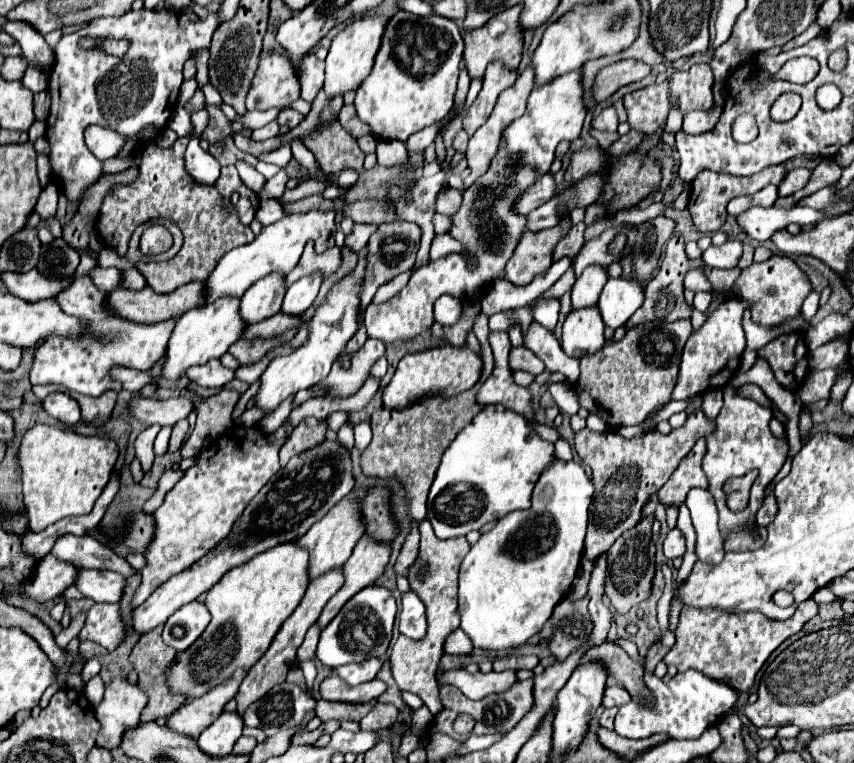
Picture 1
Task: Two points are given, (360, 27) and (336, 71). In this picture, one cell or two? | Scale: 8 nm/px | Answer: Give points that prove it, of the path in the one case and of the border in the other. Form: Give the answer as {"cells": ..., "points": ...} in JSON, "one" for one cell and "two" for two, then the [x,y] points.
{"cells":"one","points":[[351,53]]}

